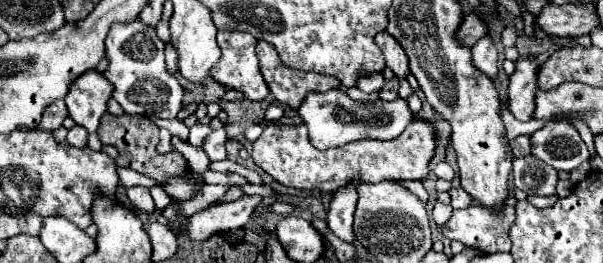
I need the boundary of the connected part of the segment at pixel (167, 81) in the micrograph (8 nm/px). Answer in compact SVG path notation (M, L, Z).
M134 19L130 23L114 23L106 39L106 57L110 65L106 77L114 85L114 99L126 113L138 113L146 117L174 119L182 109L182 85L168 71L164 61L164 43L158 39L154 27Z

